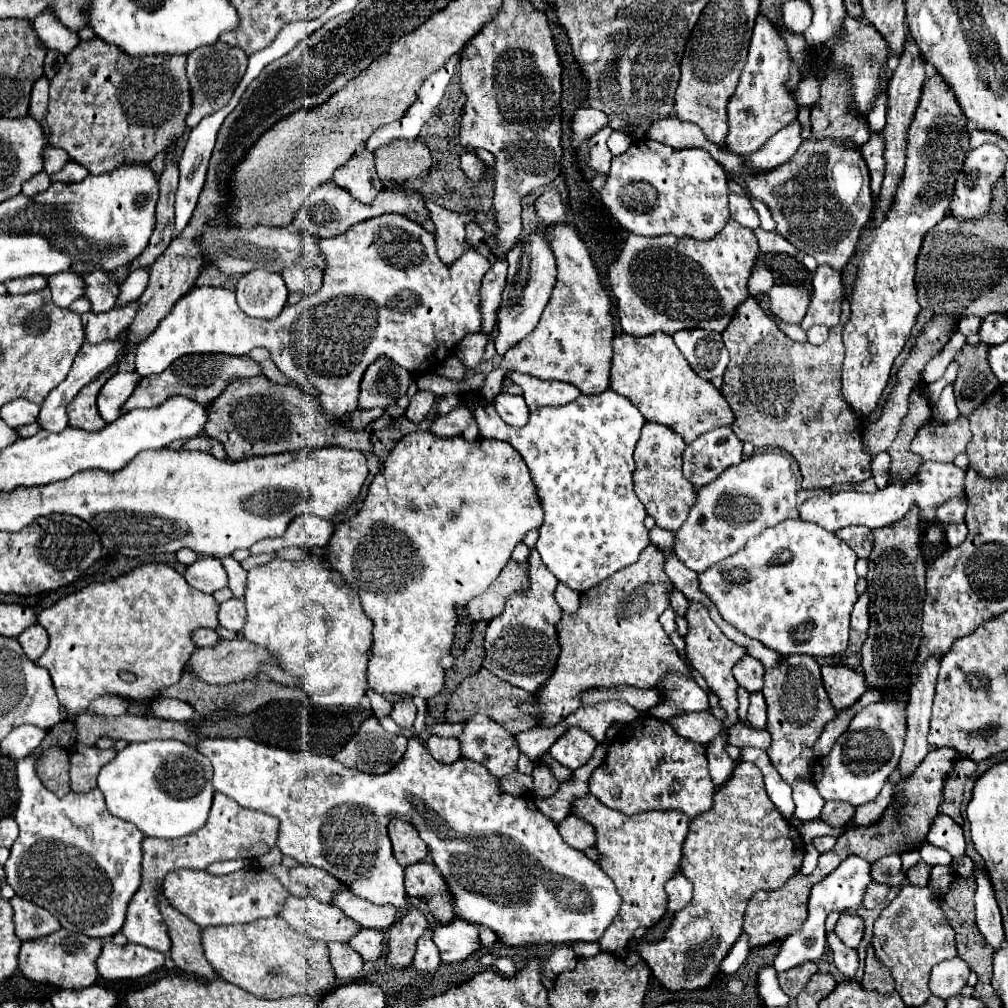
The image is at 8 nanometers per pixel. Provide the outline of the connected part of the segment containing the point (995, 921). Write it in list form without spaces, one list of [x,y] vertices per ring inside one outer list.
[[[974,868],[974,876],[976,876],[976,894],[974,894],[974,902],[976,902],[976,924],[986,940],[988,946],[992,946],[994,950],[998,950],[1004,942],[1004,930],[1002,930],[1002,918],[1000,918],[1000,908],[996,904],[990,880],[986,870],[978,870]]]

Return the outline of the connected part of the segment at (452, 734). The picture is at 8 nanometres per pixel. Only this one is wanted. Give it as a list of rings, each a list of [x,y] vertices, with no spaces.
[[[442,722],[442,724],[436,724],[432,728],[428,728],[430,734],[436,734],[436,736],[444,736],[444,738],[458,738],[460,730],[464,730],[464,722]]]

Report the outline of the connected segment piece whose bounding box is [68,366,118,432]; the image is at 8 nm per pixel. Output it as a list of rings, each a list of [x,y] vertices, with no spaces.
[[[118,366],[108,368],[104,374],[100,374],[96,380],[92,380],[88,386],[84,386],[74,396],[74,400],[68,404],[68,418],[70,418],[72,428],[98,432],[98,430],[102,430],[106,426],[106,422],[98,416],[96,396],[100,392],[100,388],[104,386],[104,382],[116,374],[116,370],[118,370]]]

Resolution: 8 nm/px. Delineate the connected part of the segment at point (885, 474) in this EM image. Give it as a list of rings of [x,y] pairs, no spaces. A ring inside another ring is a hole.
[[[878,454],[872,458],[872,478],[876,480],[878,488],[884,488],[890,480],[890,456],[888,454]]]

